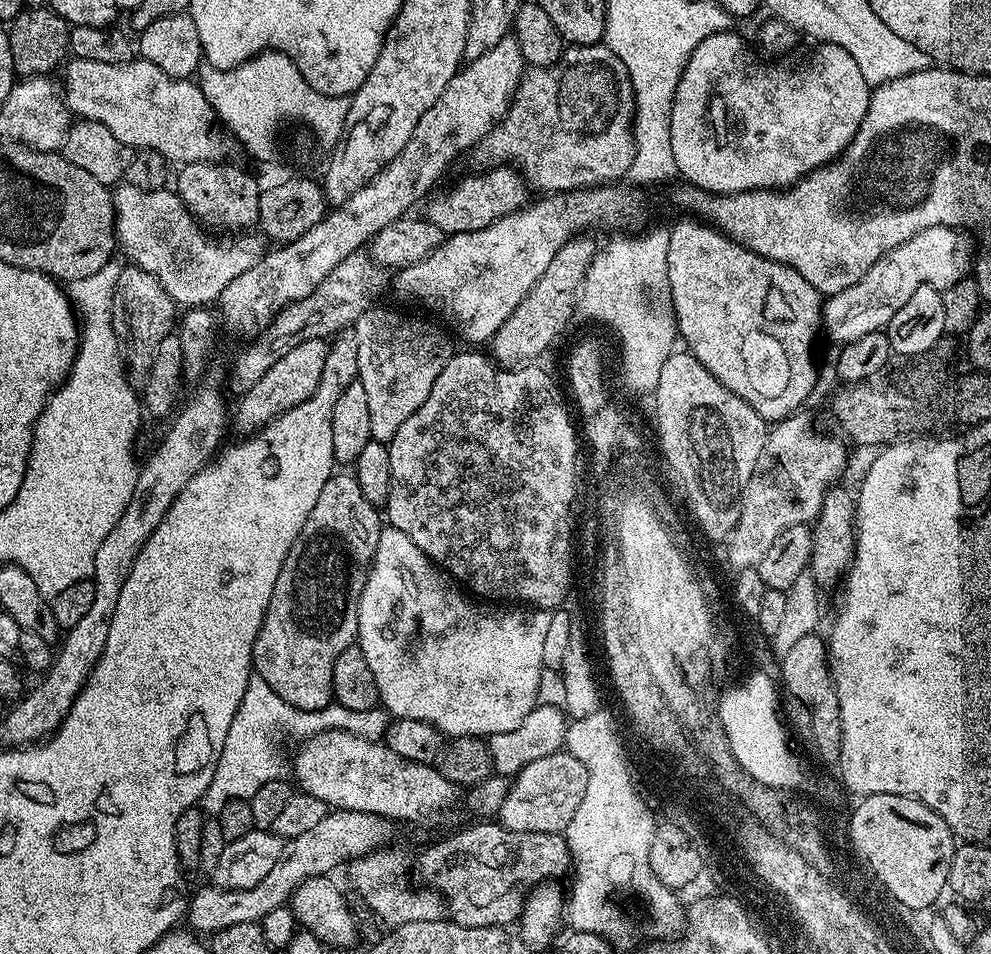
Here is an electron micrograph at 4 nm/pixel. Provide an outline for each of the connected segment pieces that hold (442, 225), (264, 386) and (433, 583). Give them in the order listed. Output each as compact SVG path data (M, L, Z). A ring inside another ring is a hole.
M492 166L487 170L476 171L480 172L474 173L473 176L462 177L453 188L448 188L445 192L437 191L427 201L429 204L426 219L429 223L438 226L446 234L482 230L498 218L520 211L529 203L529 185L515 167Z
M303 340L290 350L281 352L278 362L250 386L250 390L239 397L240 405L234 408L234 424L240 434L251 434L260 431L271 420L306 402L318 390L318 382L322 378L322 370L326 366L326 354L330 347L328 340Z
M391 526L381 527L378 550L372 559L372 568L368 571L368 577L364 583L362 598L360 599L358 647L362 650L362 654L366 654L366 662L370 666L371 672L374 673L374 682L378 682L380 704L393 717L401 720L414 718L418 722L432 724L448 738L457 736L487 738L494 734L506 734L506 730L518 730L518 726L522 726L526 714L530 714L530 710L536 707L538 703L536 695L540 692L540 675L545 675L546 672L544 659L542 658L542 642L546 638L546 629L550 626L552 612L548 610L499 612L496 608L483 608L482 605L475 604L475 602L480 603L473 599L471 595L461 591L452 577L433 564L431 558L422 550L418 550L418 546L414 546L414 542L410 542L410 538L406 538L406 534L402 534L402 530Z

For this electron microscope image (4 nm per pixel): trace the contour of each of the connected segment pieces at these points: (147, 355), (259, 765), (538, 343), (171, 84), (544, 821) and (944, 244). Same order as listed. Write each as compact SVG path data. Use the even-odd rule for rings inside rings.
M121 267L118 286L114 286L112 299L112 328L120 340L120 350L133 388L143 389L150 374L150 366L154 366L154 354L158 354L158 346L162 346L162 338L173 335L177 324L178 306L170 294L162 290L162 282L141 268Z
M253 674L248 677L246 694L242 694L242 702L238 702L238 711L234 714L234 722L230 722L214 778L210 778L210 786L206 786L199 807L205 813L219 814L228 800L249 801L262 782L281 779L285 775L284 768L286 772L286 756L284 760L284 748L280 745L285 736L294 736L300 742L319 732L342 730L367 740L380 740L389 723L389 713L380 706L370 710L346 710L333 702L322 710L298 710L290 706L290 702L278 698L278 694L270 690L266 678Z
M588 234L575 236L558 254L554 254L550 266L542 273L542 278L534 282L530 294L518 302L514 314L498 326L498 330L490 341L491 359L500 366L524 366L529 362L536 362L540 355L563 334L568 328L568 323L574 320L570 312L572 300L577 293L577 285L584 284L586 270L592 265L596 257L598 244L592 241Z
M75 58L67 61L64 72L64 84L62 83L62 95L65 104L68 105L69 113L73 117L81 120L93 120L94 122L102 122L102 126L106 126L106 130L110 130L110 134L114 134L114 138L118 138L118 142L122 142L129 149L139 150L142 148L149 148L158 154L162 154L169 160L175 162L177 165L183 166L186 164L197 164L200 160L212 160L212 120L214 124L214 113L210 102L202 94L199 83L193 82L191 79L175 80L170 74L166 74L162 70L158 70L158 66L154 66L154 62L145 60L143 58L133 58L124 64L111 64L110 62L86 62L85 60L78 60Z
M566 750L546 754L546 758L537 758L511 781L506 802L502 802L498 813L498 823L512 832L537 832L563 834L574 818L574 810L582 803L582 794L586 794L586 766Z
M930 226L916 232L914 238L894 246L894 250L878 258L854 286L846 286L846 290L823 301L822 328L826 336L828 332L836 346L843 346L854 342L854 338L887 329L890 318L902 310L902 305L918 286L943 290L954 286L954 282L969 279L974 268L974 244L964 236L967 235L959 228Z

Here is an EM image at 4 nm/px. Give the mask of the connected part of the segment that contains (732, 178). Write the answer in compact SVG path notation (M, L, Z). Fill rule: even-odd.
M736 30L710 34L702 42L698 42L698 48L694 54L690 54L690 62L686 62L686 70L682 70L682 78L678 82L678 90L674 94L674 106L670 114L670 146L674 146L674 162L677 173L689 184L695 184L697 188L705 188L707 192L718 192L720 195L734 194L735 192L749 192L759 188L784 190L801 180L803 176L809 176L814 169L836 159L844 148L852 141L862 118L866 116L866 110L872 97L872 88L862 78L862 70L858 62L854 62L851 54L846 54L842 46L826 44L823 42L815 45L813 52L805 54L801 60L784 60L781 64L763 64L756 60L754 53L748 49L748 44L736 33Z

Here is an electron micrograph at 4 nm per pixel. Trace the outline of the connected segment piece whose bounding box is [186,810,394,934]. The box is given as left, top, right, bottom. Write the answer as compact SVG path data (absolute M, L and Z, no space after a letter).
M329 811L328 816L322 818L322 822L317 822L311 830L298 834L298 838L284 841L282 854L278 854L278 862L274 862L274 867L266 873L262 882L258 882L258 886L250 886L246 890L209 886L201 892L193 891L186 913L187 927L196 934L215 934L226 930L226 926L263 921L264 916L270 914L270 910L285 907L291 901L294 889L306 882L306 878L335 873L334 870L340 863L343 865L360 856L379 852L391 841L388 839L392 836L392 828L393 821L385 820L382 816L365 812Z

